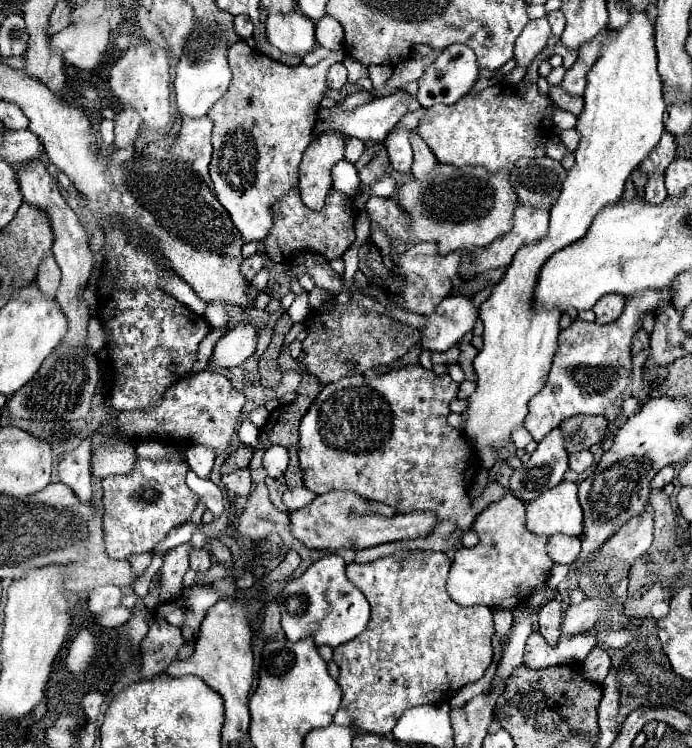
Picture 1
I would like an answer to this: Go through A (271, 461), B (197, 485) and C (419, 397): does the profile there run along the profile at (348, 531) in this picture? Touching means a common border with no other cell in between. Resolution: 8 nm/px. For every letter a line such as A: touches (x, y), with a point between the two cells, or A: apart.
A: apart
B: apart
C: touches (345, 490)

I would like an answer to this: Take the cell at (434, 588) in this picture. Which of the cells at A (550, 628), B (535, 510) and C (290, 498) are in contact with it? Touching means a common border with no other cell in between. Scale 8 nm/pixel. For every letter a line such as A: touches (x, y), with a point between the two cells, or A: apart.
A: apart
B: apart
C: apart

